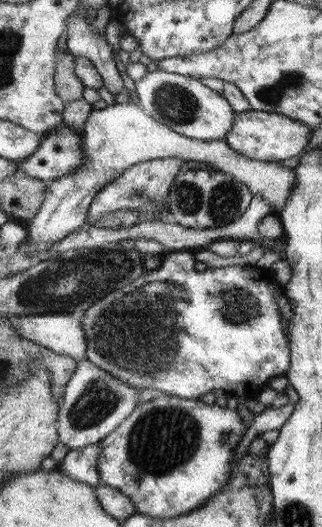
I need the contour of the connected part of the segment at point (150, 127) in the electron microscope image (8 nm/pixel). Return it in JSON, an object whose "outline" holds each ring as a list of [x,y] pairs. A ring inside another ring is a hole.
{"outline":[[[134,98],[126,103],[115,103],[103,109],[91,110],[81,129],[87,165],[67,177],[49,182],[36,216],[29,220],[28,238],[40,245],[54,245],[75,233],[87,221],[87,212],[93,198],[107,184],[133,165],[159,159],[183,159],[207,163],[214,172],[223,172],[244,183],[254,195],[264,197],[271,206],[271,213],[279,213],[295,185],[293,168],[279,162],[259,162],[237,154],[225,140],[197,141],[189,139],[170,127],[155,121],[137,104]]]}

